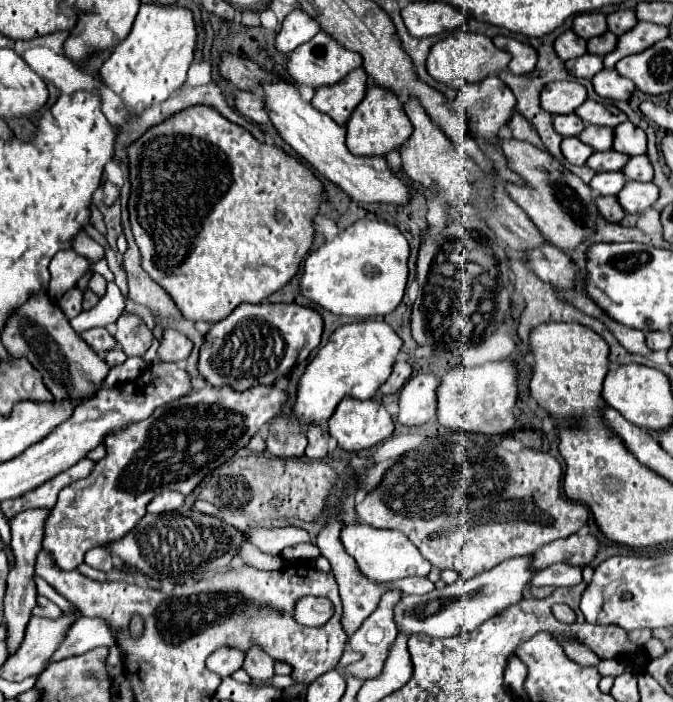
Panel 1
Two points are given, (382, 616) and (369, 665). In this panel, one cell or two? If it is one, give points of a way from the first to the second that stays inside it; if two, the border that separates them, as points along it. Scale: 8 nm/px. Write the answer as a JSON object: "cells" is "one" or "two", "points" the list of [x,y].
{"cells":"one","points":[[388,637]]}

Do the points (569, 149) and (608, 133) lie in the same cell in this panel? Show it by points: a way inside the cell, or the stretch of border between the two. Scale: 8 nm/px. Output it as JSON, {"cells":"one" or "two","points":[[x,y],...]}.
{"cells":"two","points":[[580,137],[580,140],[582,140],[582,142],[585,142],[586,144],[592,146],[592,149],[594,149],[595,151]]}

